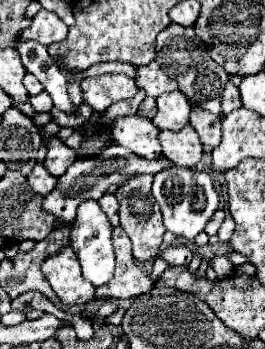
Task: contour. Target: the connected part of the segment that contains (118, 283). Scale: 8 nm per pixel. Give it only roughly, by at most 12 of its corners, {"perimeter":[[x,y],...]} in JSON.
{"perimeter":[[122,226],[114,228],[116,274],[98,298],[132,298],[154,288],[132,256]]}

